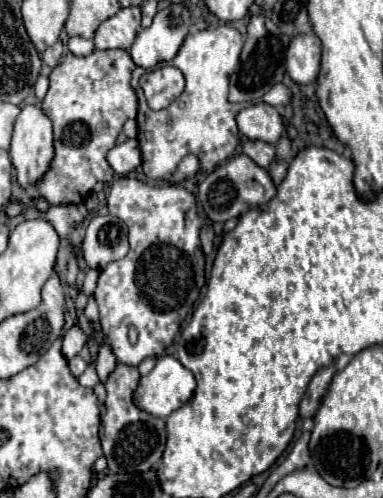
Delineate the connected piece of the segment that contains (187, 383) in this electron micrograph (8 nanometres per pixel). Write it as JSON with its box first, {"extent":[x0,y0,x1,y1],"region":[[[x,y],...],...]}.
{"extent":[133,355,193,417],"region":[[[163,355],[157,359],[153,371],[141,377],[139,387],[133,393],[133,401],[153,417],[169,417],[191,399],[193,391],[193,373],[175,357]]]}

